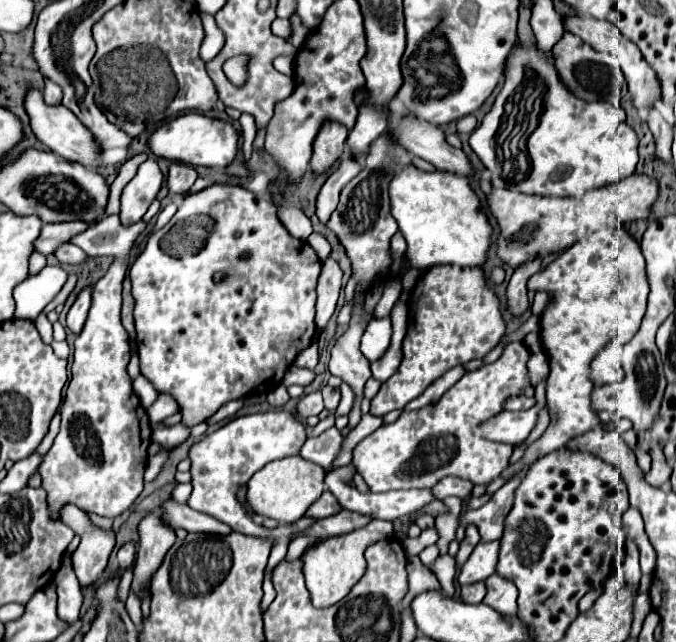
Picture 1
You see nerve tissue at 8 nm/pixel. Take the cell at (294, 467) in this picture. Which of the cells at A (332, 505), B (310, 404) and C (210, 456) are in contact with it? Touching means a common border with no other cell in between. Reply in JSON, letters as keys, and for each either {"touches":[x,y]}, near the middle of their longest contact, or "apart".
{"A":{"touches":[314,500]},"B":"apart","C":{"touches":[270,462]}}

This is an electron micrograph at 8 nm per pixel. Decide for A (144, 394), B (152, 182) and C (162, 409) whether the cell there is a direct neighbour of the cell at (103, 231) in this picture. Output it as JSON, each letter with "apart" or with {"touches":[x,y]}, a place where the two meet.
{"A":{"touches":[137,397]},"B":{"touches":[124,224]},"C":{"touches":[148,418]}}

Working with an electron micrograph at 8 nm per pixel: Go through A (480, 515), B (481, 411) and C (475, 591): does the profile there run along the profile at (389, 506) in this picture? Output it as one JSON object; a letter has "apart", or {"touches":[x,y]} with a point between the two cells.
{"A":"apart","B":{"touches":[399,489]},"C":"apart"}

